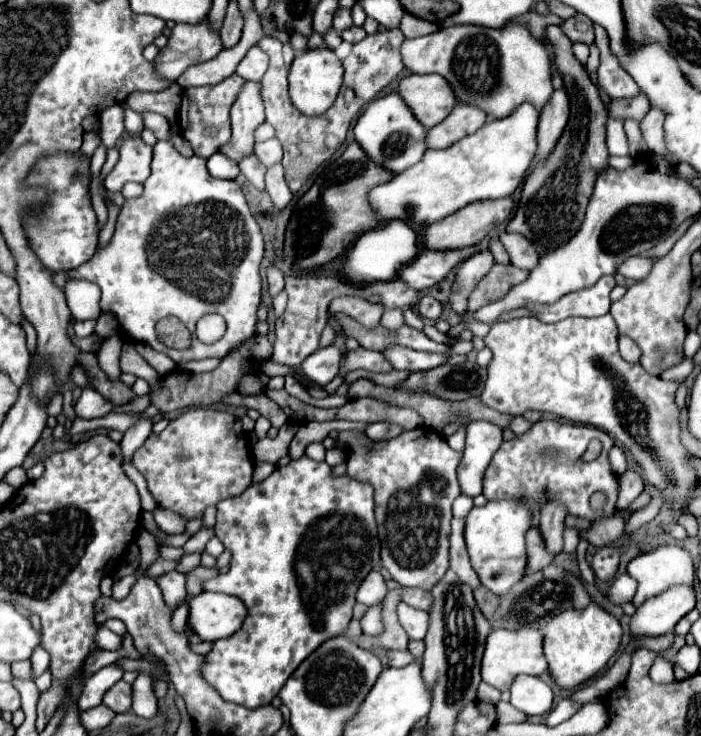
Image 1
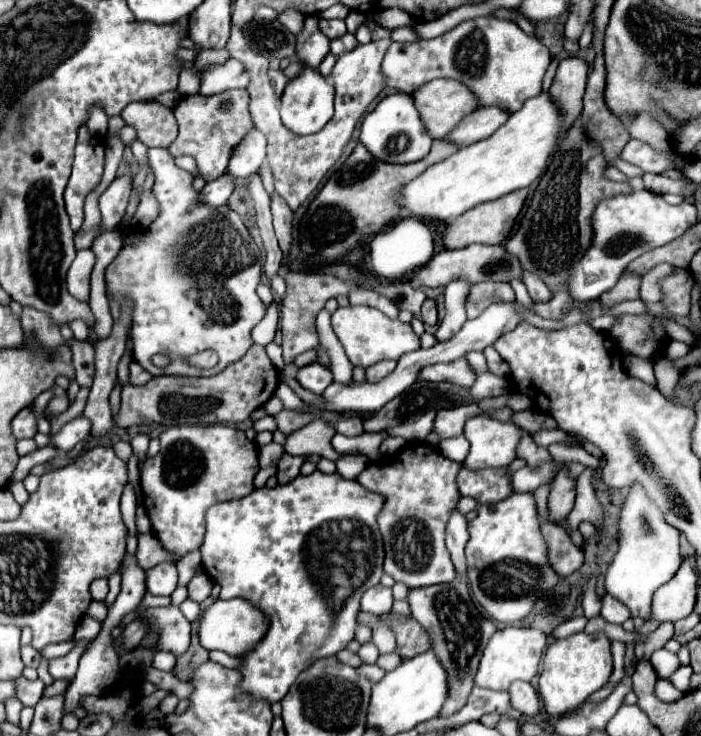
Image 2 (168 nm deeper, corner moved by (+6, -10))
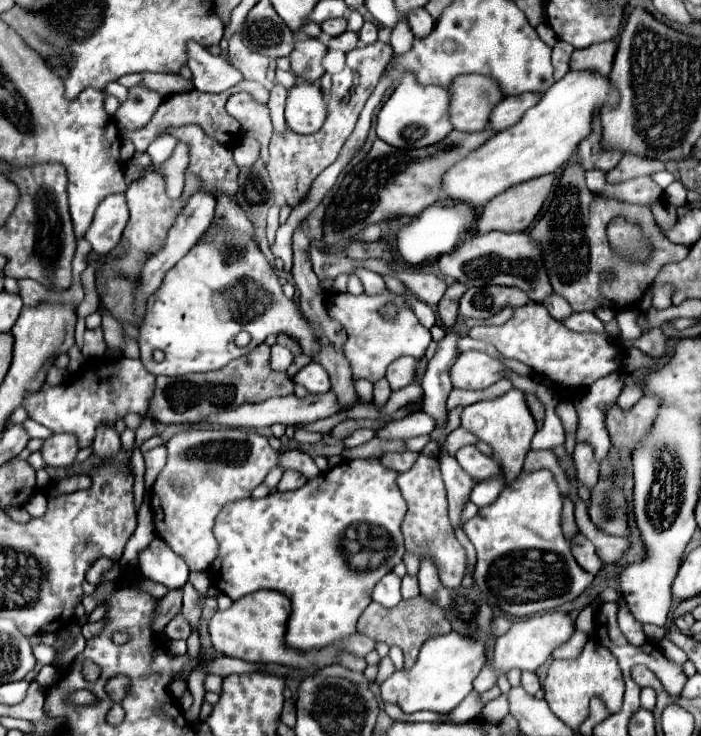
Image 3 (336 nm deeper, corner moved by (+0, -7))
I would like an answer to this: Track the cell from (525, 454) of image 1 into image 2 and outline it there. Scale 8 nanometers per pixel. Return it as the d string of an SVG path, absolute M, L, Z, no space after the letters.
M462 466L456 482L458 482L460 494L476 498L478 504L498 502L508 498L514 492L510 474L504 468L502 470L492 470L492 468L466 470Z

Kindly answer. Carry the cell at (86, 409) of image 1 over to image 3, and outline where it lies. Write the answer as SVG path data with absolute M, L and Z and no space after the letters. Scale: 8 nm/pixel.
M60 433L60 435L52 435L44 441L42 447L42 455L46 465L50 467L68 467L78 453L78 439L76 435L70 433Z

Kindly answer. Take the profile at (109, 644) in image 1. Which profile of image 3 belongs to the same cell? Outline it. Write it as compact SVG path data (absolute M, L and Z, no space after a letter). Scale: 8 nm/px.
M36 645L34 647L34 657L42 663L42 665L50 665L52 659L56 655L56 649L52 645Z

